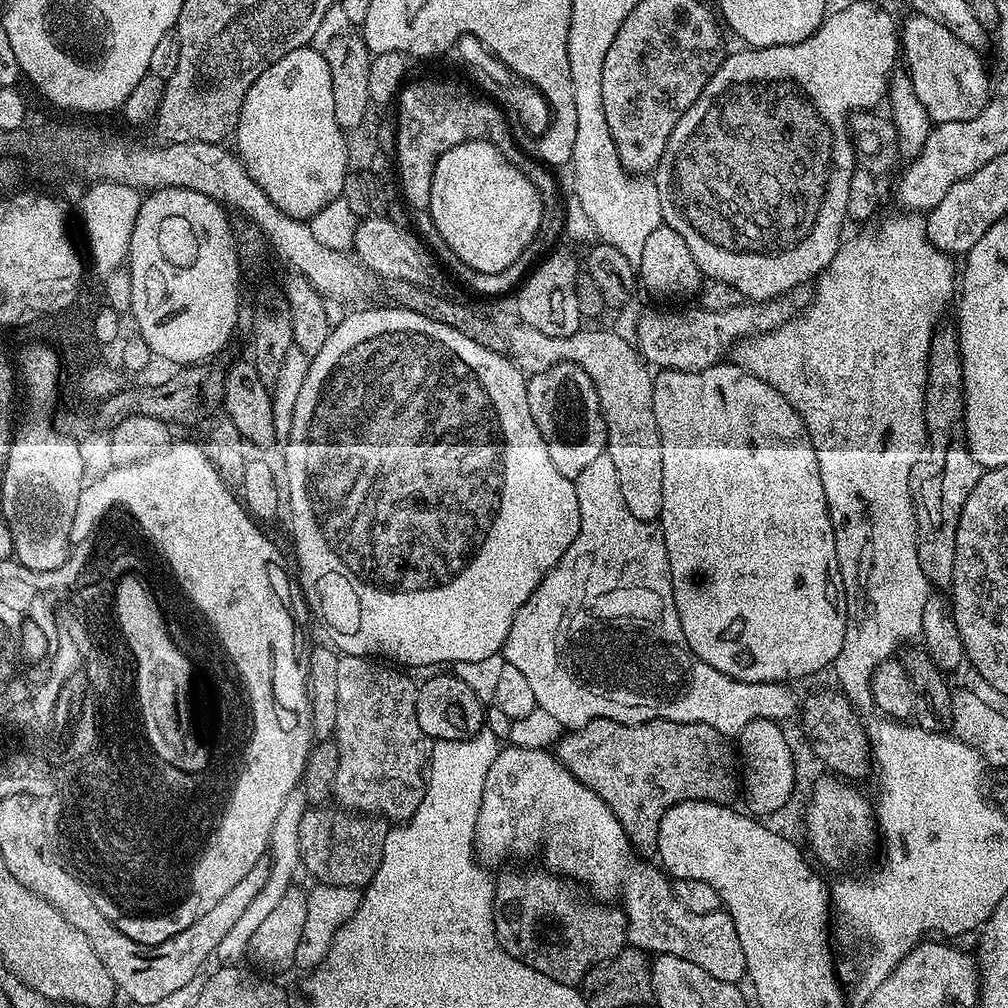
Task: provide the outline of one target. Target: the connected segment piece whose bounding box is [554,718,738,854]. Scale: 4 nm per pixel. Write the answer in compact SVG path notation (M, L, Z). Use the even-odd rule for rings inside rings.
M598 718L592 720L589 724L584 724L581 728L569 731L567 734L561 735L558 743L554 748L554 755L561 764L570 769L586 786L590 786L590 790L594 790L594 794L598 794L603 800L611 806L614 814L618 818L618 822L622 822L622 826L626 830L628 840L631 842L633 849L637 853L652 852L658 842L658 826L662 822L662 814L666 814L666 810L670 810L675 804L681 804L687 800L705 800L706 802L714 802L715 804L733 803L732 799L738 796L738 756L732 748L729 741L718 730L714 730L714 726L706 726L705 724L679 724L673 720L647 720L645 724L624 725L622 722L614 722L606 718Z

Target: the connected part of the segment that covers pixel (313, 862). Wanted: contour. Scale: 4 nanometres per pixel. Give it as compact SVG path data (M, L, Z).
M312 806L309 812L298 820L301 829L316 828L320 837L302 852L302 868L309 872L313 881L329 883L330 886L368 887L380 865L384 839L388 833L389 821L367 814L357 814L339 806Z

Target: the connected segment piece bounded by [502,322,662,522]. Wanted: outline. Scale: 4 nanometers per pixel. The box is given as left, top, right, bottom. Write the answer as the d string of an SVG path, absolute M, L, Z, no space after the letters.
M515 322L503 329L504 348L513 364L521 372L533 376L539 372L550 370L555 364L577 364L590 374L590 382L598 390L598 402L602 410L602 418L608 431L607 459L618 469L618 486L622 486L622 498L626 506L630 506L630 514L639 520L659 521L662 510L662 442L658 434L658 422L654 418L653 373L643 356L636 351L633 341L619 331L587 332L581 330L569 336L551 336L542 334L542 330L534 330L534 326L523 322Z

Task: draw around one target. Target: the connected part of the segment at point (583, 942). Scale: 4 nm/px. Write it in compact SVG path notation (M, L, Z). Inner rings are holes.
M543 870L544 872L504 872L494 883L494 898L492 899L492 909L494 910L494 926L496 927L496 933L498 934L498 942L502 945L502 947L506 950L506 954L510 954L514 958L518 958L518 962L522 962L526 966L530 966L534 970L538 970L538 974L546 974L546 978L554 978L554 982L562 982L563 984L570 984L573 986L579 985L581 981L583 981L584 976L587 972L590 971L594 966L598 966L599 964L605 964L608 960L613 960L616 955L619 954L622 949L628 944L628 923L626 922L626 918L624 917L624 909L617 906L612 902L597 902L595 899L587 898L588 900L583 900L582 897L576 893L577 887L570 883L567 879L561 878L559 875L553 874L551 871Z

